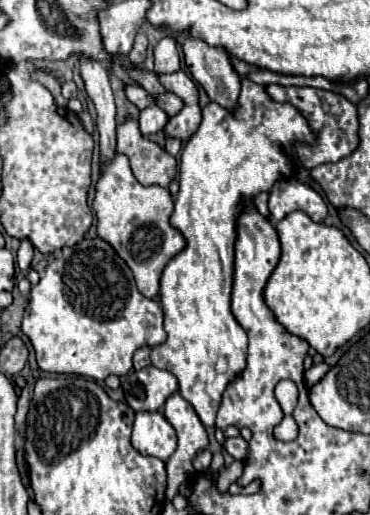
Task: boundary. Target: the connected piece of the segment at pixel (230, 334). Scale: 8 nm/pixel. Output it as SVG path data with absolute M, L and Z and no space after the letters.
M242 78L238 110L230 114L216 102L210 102L202 110L202 124L198 132L180 152L180 190L174 198L170 224L182 232L182 236L186 238L186 248L168 262L160 278L160 302L164 308L164 330L168 338L164 344L152 348L150 360L156 368L168 370L176 376L178 392L194 406L204 426L214 426L226 386L246 368L248 338L230 310L236 216L240 214L242 202L246 198L254 198L262 190L272 190L278 180L292 178L294 162L286 154L286 148L292 148L294 142L302 142L302 138L314 138L314 134L310 134L310 126L306 126L306 118L300 116L294 106L270 100L264 86Z

